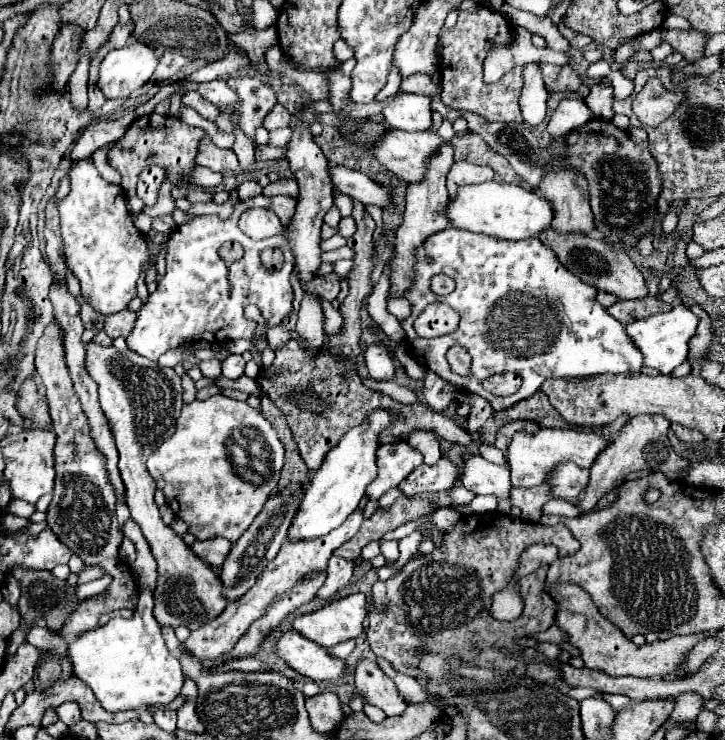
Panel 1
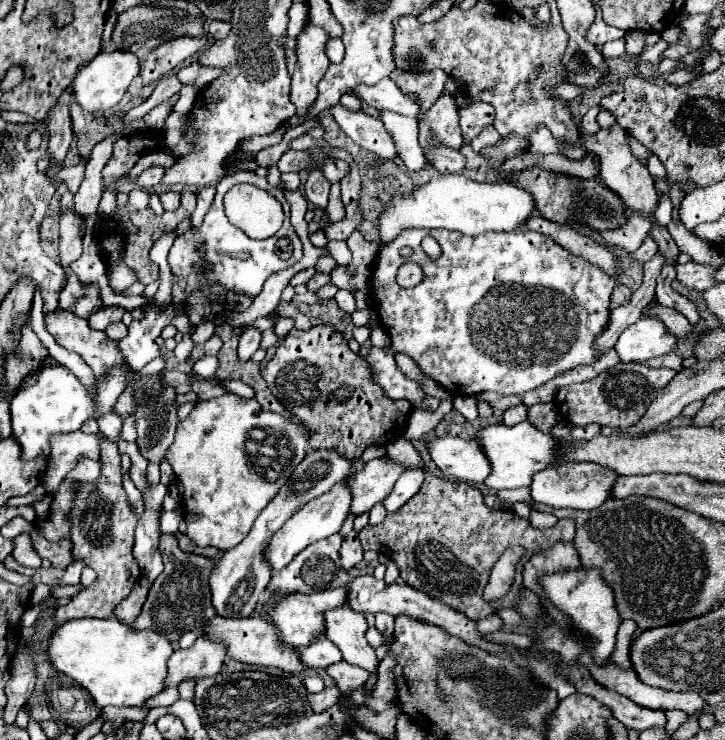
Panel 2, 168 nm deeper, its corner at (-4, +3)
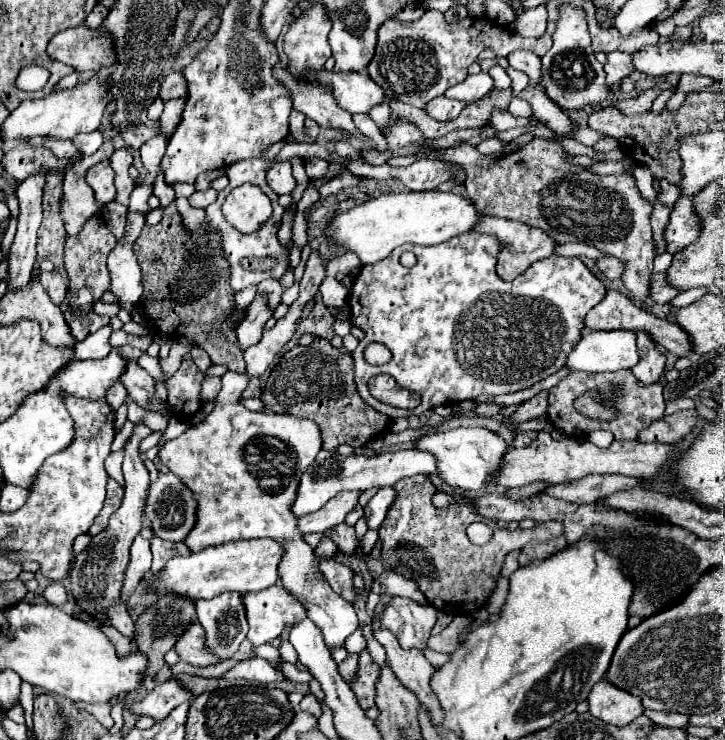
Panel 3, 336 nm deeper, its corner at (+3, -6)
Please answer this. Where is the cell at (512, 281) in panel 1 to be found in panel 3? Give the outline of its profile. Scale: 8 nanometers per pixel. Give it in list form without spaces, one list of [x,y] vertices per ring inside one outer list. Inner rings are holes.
[[[467,232],[465,236],[457,236],[457,240],[447,240],[445,244],[435,244],[429,248],[403,244],[385,260],[361,266],[361,272],[351,288],[349,308],[351,322],[365,332],[365,338],[359,340],[359,346],[353,352],[353,360],[357,392],[369,406],[389,418],[421,416],[439,404],[451,406],[463,400],[475,400],[479,396],[501,396],[531,388],[565,366],[569,352],[573,352],[581,340],[581,330],[585,326],[583,318],[607,294],[603,282],[595,278],[579,258],[565,256],[539,260],[513,282],[505,282],[495,270],[501,250],[503,242],[497,236]],[[405,250],[411,250],[417,256],[417,262],[411,268],[403,268],[399,264],[399,256]],[[373,342],[379,342],[391,350],[391,362],[373,366],[365,360],[363,352]],[[375,374],[389,374],[401,388],[421,394],[421,404],[413,410],[401,410],[375,400],[367,390],[367,382]]]

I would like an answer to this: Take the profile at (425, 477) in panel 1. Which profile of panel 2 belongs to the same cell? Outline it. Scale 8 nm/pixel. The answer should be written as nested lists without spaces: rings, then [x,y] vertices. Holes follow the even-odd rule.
[[[420,469],[404,471],[404,475],[400,475],[400,479],[396,481],[390,497],[386,497],[386,499],[382,501],[382,505],[386,507],[386,511],[388,511],[388,513],[398,511],[408,499],[412,499],[412,497],[418,493],[422,481],[424,481],[424,473],[422,473]]]

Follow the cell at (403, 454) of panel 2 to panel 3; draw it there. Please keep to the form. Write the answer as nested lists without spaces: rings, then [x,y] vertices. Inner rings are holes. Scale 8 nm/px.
[[[411,476],[411,478],[401,478],[395,482],[397,488],[397,504],[393,504],[393,508],[389,510],[389,516],[385,518],[385,524],[381,524],[379,528],[379,540],[381,540],[381,552],[383,552],[383,560],[387,560],[387,564],[393,564],[393,570],[399,572],[405,578],[413,578],[419,584],[419,590],[425,594],[427,602],[443,612],[455,614],[455,616],[463,616],[463,614],[475,614],[481,606],[485,606],[485,602],[489,600],[489,596],[493,594],[495,586],[497,586],[497,578],[501,574],[501,566],[505,556],[511,550],[519,550],[523,548],[529,540],[537,540],[537,542],[547,542],[553,540],[555,536],[563,534],[563,524],[561,522],[539,522],[537,528],[533,530],[515,530],[509,532],[505,528],[499,528],[497,520],[489,520],[485,516],[481,516],[477,512],[477,506],[473,504],[471,498],[465,498],[461,494],[451,494],[453,500],[449,500],[449,506],[445,508],[437,508],[431,500],[437,494],[437,488],[433,486],[433,482],[427,476]],[[473,522],[485,522],[487,526],[493,528],[495,536],[491,542],[487,542],[485,546],[475,546],[469,542],[467,538],[467,526]]]

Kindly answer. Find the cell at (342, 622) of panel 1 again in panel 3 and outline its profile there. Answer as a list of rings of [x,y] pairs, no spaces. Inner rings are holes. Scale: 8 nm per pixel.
[[[281,584],[243,594],[243,600],[249,622],[247,638],[253,646],[279,638],[287,626],[295,626],[307,618],[305,604]]]

